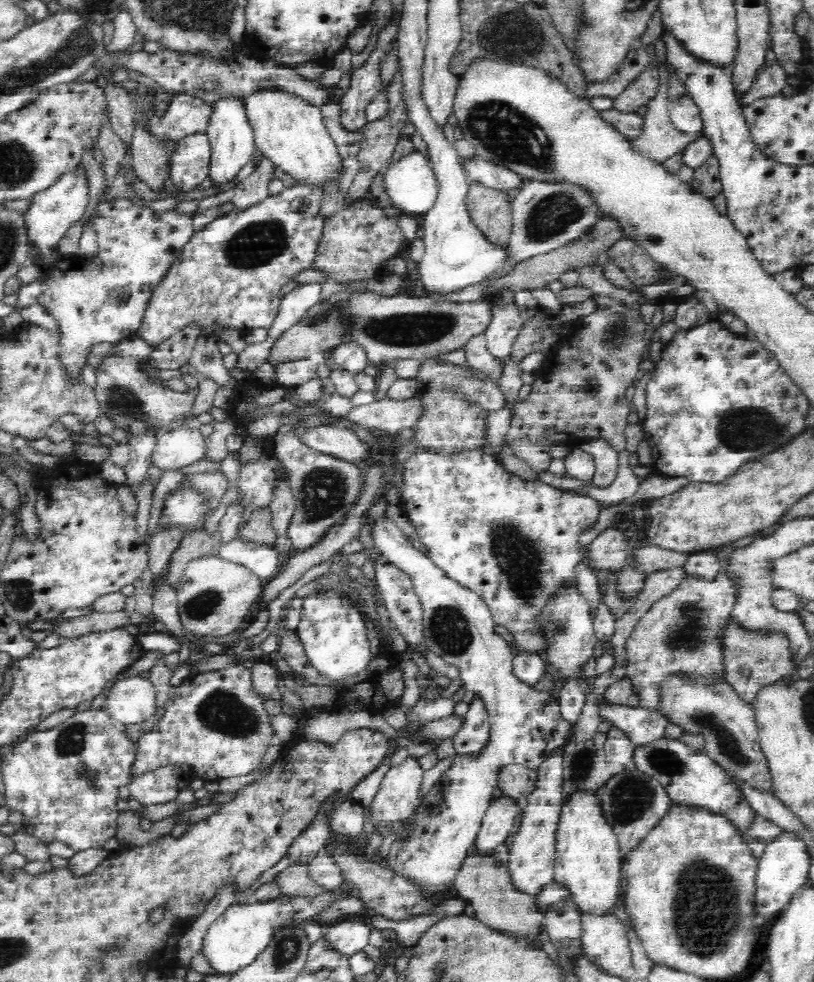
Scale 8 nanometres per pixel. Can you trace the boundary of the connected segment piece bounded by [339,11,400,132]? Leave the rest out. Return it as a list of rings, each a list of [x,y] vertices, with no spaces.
[[[400,11],[392,14],[392,22],[378,34],[378,42],[364,64],[353,70],[349,89],[342,94],[341,123],[350,132],[360,130],[366,123],[365,108],[374,93],[382,91],[380,62],[388,52],[390,44],[396,40]]]

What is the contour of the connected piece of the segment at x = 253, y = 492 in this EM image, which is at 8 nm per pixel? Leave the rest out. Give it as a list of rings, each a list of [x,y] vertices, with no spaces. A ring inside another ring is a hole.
[[[244,436],[243,440],[249,444],[262,441],[264,454],[258,460],[241,464],[236,480],[238,494],[231,504],[237,504],[240,508],[252,508],[254,511],[269,508],[278,486],[287,476],[286,467],[280,458],[276,457],[271,437],[251,440],[250,437]]]

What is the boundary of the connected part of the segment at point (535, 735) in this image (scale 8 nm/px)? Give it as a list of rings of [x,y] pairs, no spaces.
[[[378,518],[370,528],[370,538],[375,549],[384,555],[394,566],[410,577],[415,593],[418,595],[423,610],[423,640],[425,646],[439,656],[448,666],[460,669],[460,678],[466,685],[466,690],[474,692],[475,698],[482,701],[486,709],[490,725],[490,743],[486,751],[476,757],[452,758],[452,766],[441,774],[438,783],[422,798],[421,808],[414,810],[410,822],[404,824],[401,833],[390,846],[383,863],[398,877],[406,879],[427,900],[444,900],[446,892],[452,887],[460,872],[462,862],[472,849],[474,839],[481,827],[482,818],[488,811],[493,800],[492,793],[497,787],[497,781],[504,766],[521,765],[532,770],[537,770],[547,755],[554,748],[560,748],[566,740],[567,732],[572,728],[572,723],[564,720],[560,714],[559,698],[552,696],[550,691],[536,692],[526,683],[520,682],[513,673],[513,656],[511,645],[500,638],[494,628],[493,614],[473,590],[460,585],[453,578],[436,566],[436,563],[421,554],[406,539],[406,535],[396,526],[392,518]]]

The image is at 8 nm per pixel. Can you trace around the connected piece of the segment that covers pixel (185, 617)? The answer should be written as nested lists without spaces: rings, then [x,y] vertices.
[[[198,555],[190,559],[175,586],[181,626],[202,637],[226,636],[236,631],[249,614],[250,605],[259,598],[264,583],[245,566],[219,555]]]

